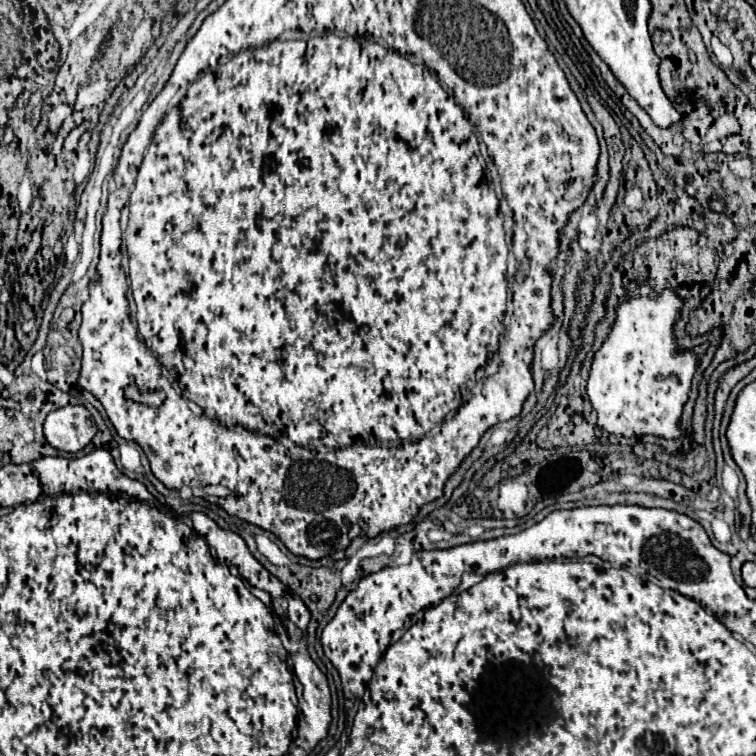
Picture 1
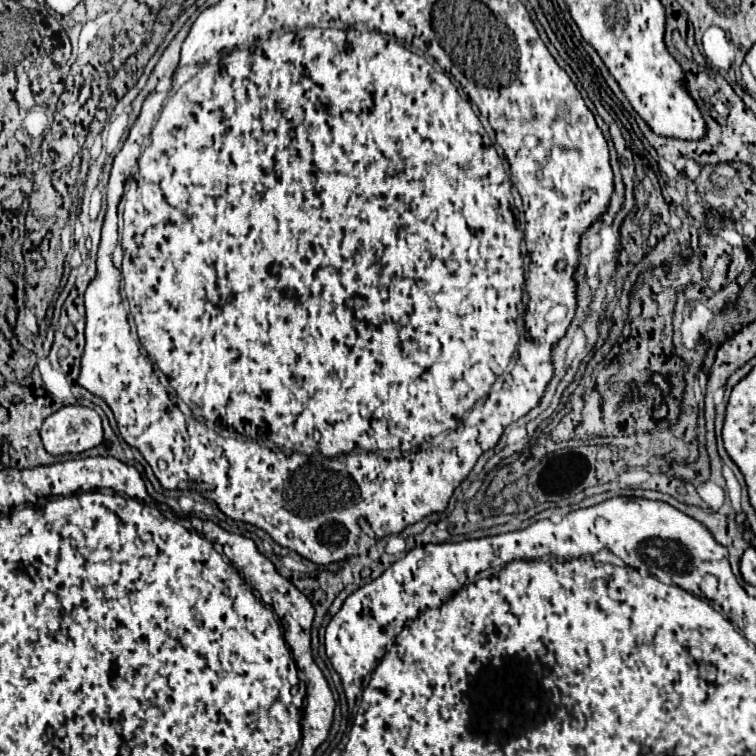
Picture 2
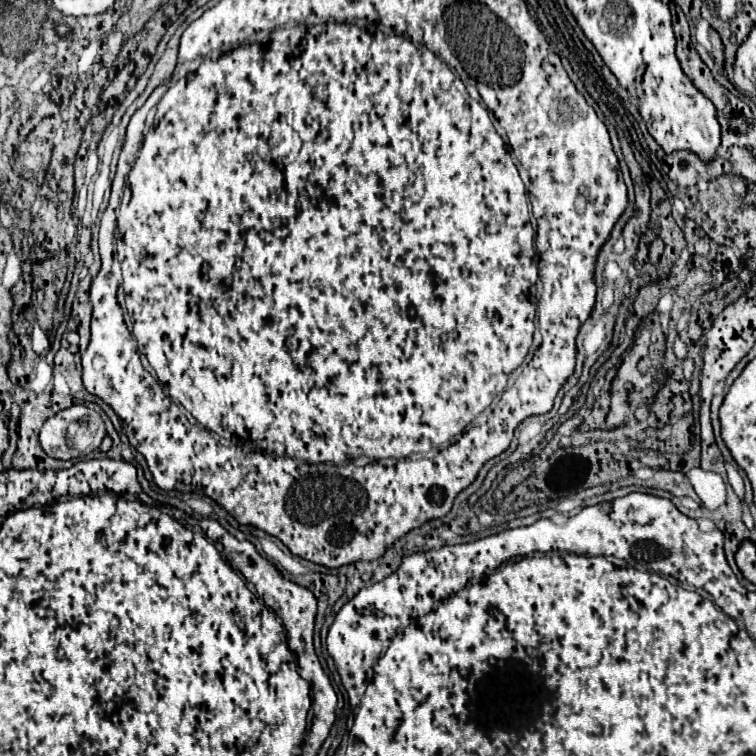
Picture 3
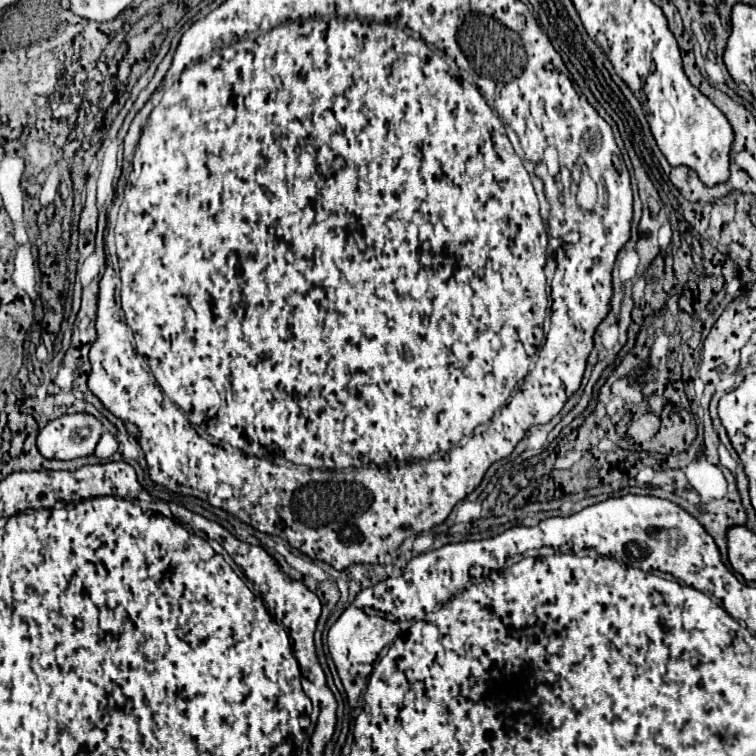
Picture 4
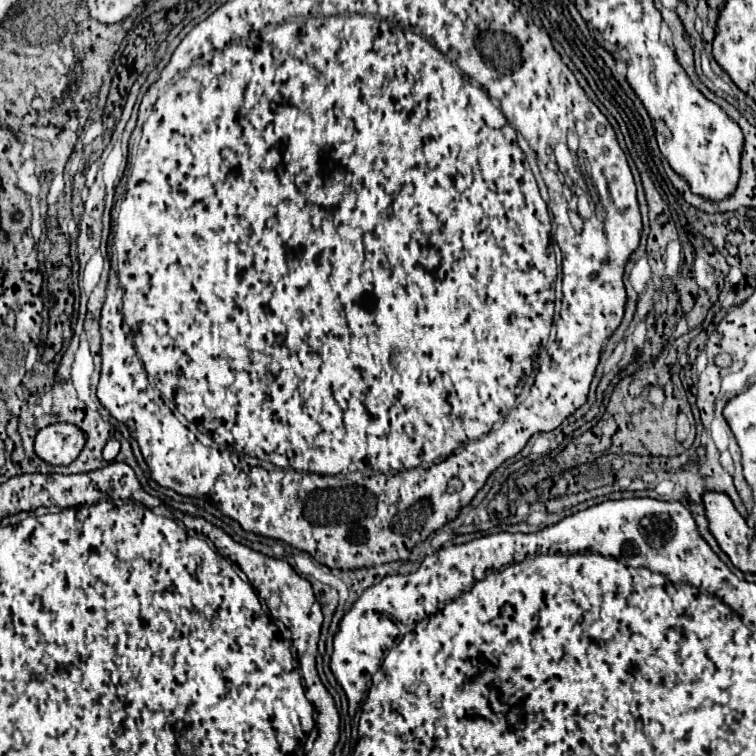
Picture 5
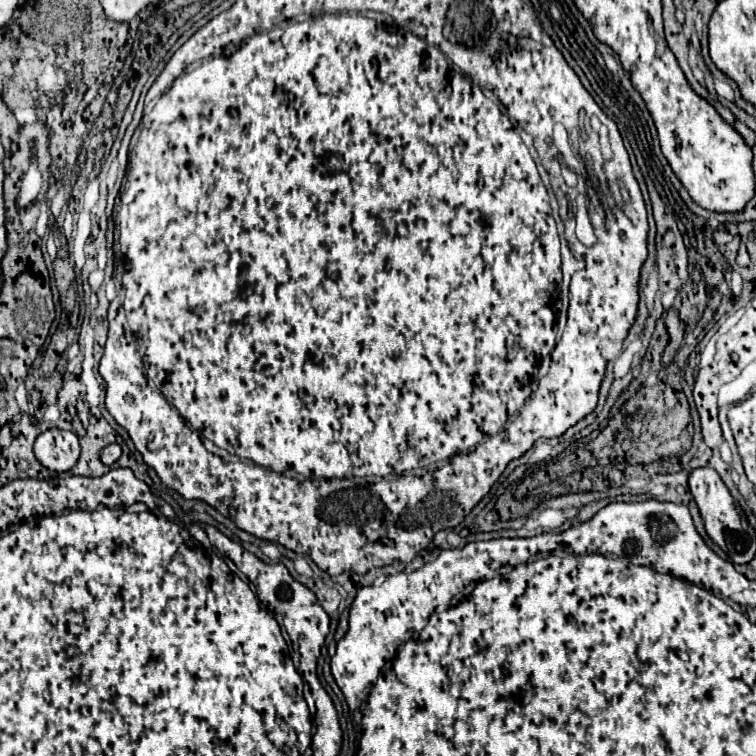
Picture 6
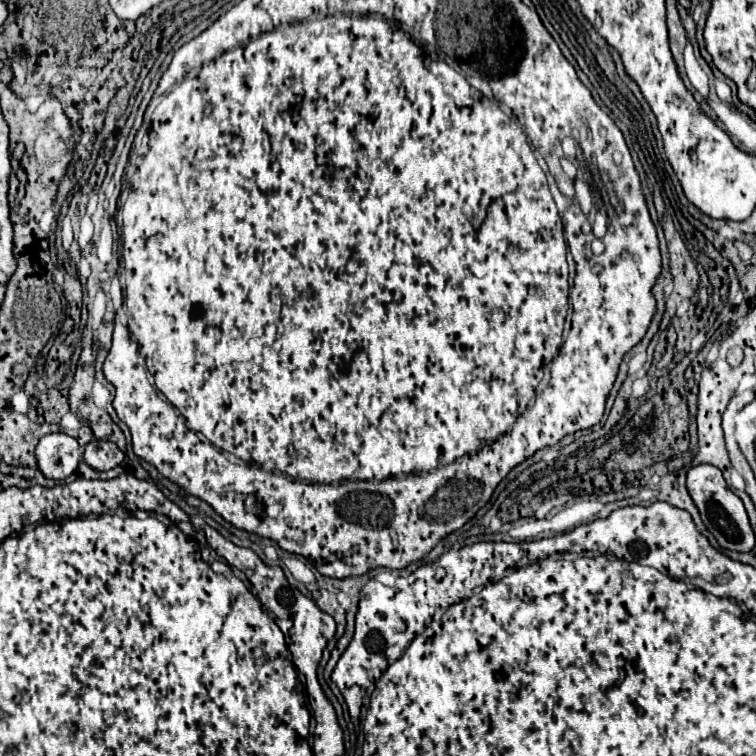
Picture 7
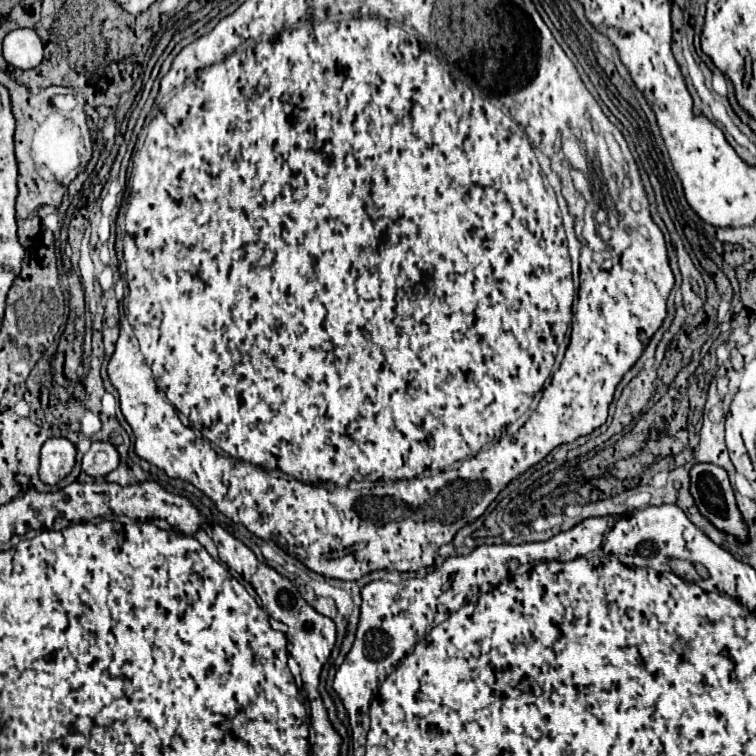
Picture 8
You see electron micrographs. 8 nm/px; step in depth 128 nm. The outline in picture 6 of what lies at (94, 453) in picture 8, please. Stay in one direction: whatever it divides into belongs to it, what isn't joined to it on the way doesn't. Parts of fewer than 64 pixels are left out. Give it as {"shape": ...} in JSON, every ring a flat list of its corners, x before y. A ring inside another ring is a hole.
{"shape":[[108,444,100,450,100,462,106,464,106,466,112,466,118,462,118,458,122,456,122,450,118,444]]}

